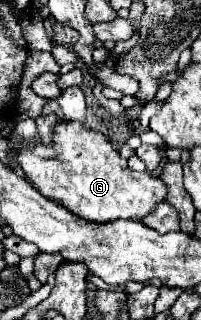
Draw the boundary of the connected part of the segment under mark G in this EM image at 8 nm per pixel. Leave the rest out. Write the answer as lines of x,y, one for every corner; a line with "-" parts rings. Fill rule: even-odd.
59,122
53,128
53,144
43,146
41,142
29,142
29,148
17,152
17,162
23,166
27,180
47,198
53,198
65,206
71,214
105,224
113,220
139,220
151,214
159,202
165,200
167,186
159,176
147,172
133,172
127,160
113,150
109,140
83,128
79,122

